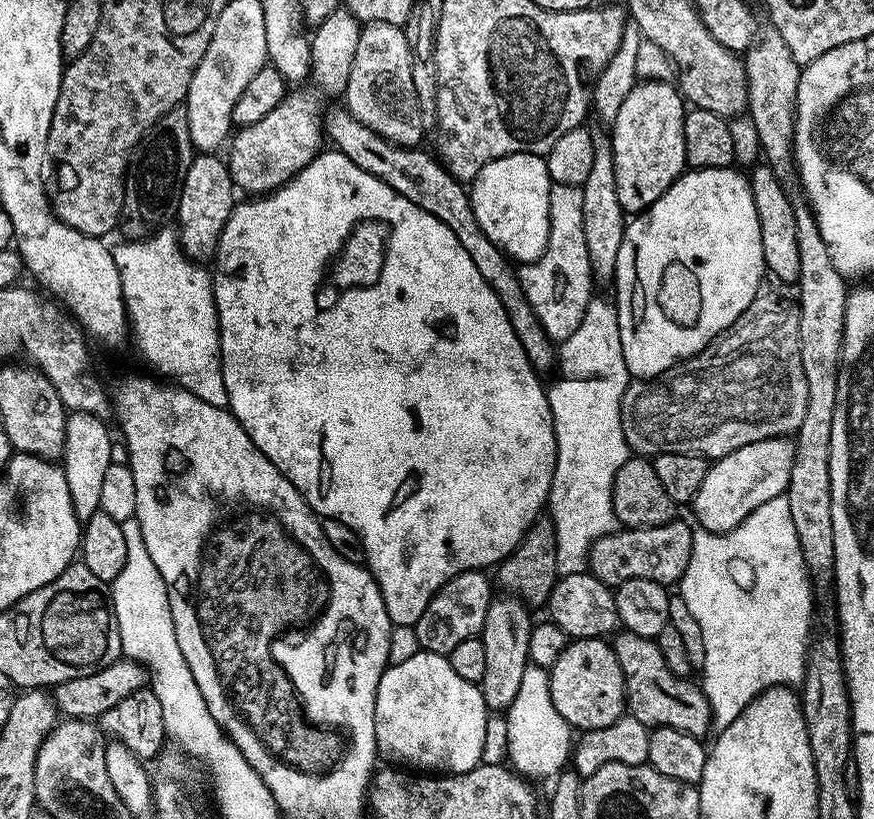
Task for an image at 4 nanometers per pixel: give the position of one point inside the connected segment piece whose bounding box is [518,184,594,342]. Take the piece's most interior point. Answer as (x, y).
(558, 286)

